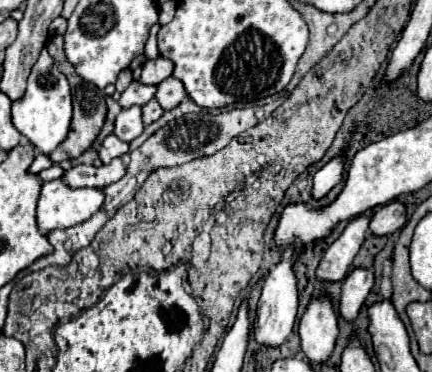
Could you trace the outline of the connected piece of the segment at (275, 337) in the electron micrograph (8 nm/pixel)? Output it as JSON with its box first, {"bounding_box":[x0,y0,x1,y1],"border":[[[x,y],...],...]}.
{"bounding_box":[253,249,297,347],"border":[[[285,249],[283,257],[277,265],[271,267],[265,285],[263,285],[263,293],[257,305],[257,315],[253,321],[253,333],[255,333],[255,341],[263,347],[279,347],[283,341],[287,341],[287,337],[293,331],[295,325],[295,317],[297,317],[297,279],[293,275],[293,249]]]}

